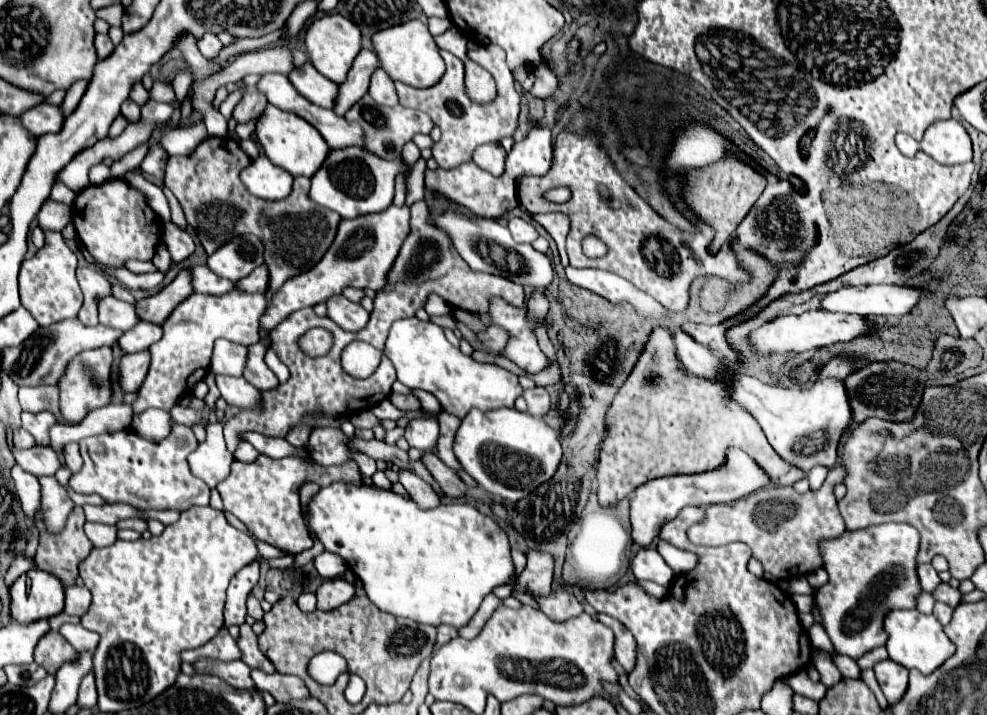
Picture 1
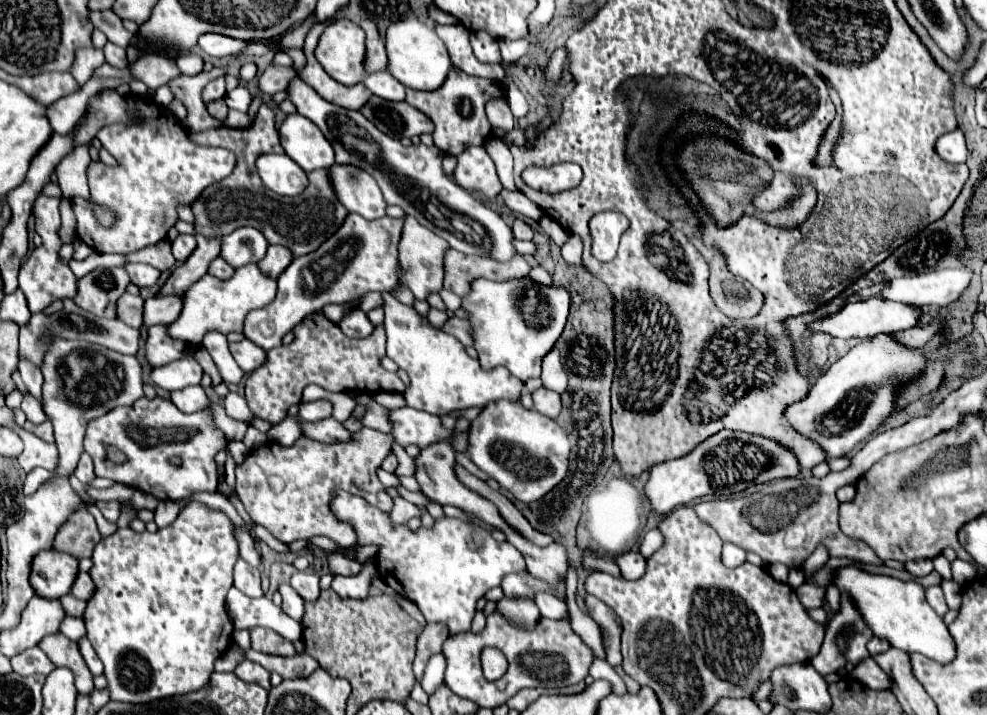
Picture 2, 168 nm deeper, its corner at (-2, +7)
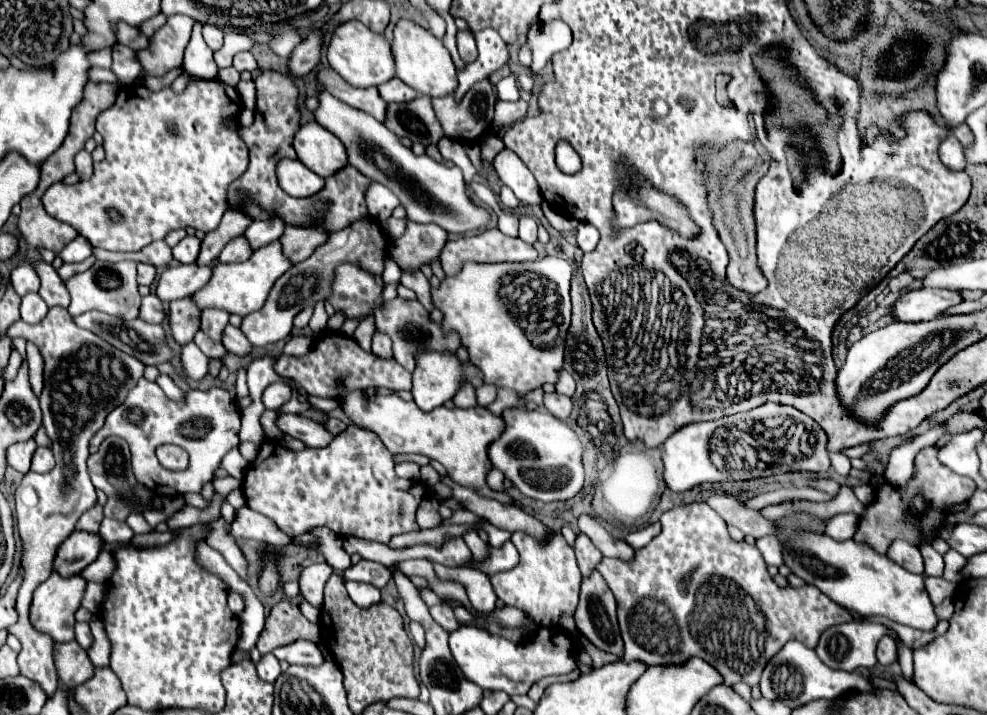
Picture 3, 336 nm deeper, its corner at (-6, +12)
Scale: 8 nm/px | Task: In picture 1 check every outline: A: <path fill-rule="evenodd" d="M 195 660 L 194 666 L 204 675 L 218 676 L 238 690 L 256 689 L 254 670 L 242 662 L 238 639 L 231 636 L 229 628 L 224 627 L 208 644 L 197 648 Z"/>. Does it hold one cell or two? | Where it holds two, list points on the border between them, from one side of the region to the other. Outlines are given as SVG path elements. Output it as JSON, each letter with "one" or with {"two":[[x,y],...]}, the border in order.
{"A":{"two":[[241,660],[236,659],[224,662],[216,659],[201,658],[198,661]]}}

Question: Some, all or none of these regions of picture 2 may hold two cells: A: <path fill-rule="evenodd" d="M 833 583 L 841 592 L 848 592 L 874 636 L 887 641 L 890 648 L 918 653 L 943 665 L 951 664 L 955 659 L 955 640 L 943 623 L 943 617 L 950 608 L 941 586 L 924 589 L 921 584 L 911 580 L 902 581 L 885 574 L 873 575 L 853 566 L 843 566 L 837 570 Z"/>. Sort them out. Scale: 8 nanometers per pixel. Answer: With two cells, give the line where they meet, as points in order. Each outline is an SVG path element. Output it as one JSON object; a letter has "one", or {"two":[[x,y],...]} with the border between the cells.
{"A":{"two":[[924,589],[926,602],[942,618]]}}

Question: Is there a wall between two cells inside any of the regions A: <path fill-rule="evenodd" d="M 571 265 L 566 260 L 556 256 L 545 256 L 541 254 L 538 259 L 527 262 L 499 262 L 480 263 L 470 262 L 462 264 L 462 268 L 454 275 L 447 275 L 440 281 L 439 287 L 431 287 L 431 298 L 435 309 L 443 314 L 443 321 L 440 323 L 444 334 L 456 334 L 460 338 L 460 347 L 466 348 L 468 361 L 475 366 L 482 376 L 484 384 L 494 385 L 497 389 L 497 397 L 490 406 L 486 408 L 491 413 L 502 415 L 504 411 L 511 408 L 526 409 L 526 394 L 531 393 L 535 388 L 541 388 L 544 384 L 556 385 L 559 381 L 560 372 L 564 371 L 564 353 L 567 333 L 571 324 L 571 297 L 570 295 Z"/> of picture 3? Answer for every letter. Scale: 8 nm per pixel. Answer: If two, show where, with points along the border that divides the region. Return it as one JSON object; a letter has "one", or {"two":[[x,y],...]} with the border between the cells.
{"A":"one"}

